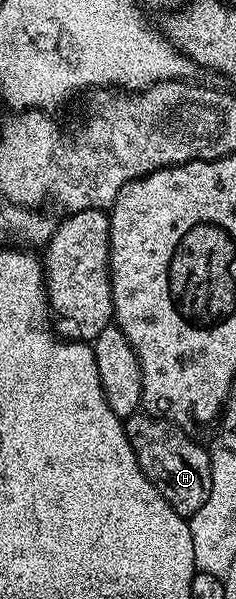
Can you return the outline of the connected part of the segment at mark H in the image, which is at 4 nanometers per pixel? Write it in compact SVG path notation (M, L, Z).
M137 413L123 420L124 431L136 450L136 460L146 477L166 497L166 501L179 515L190 517L202 509L206 497L210 497L210 465L212 457L209 448L199 447L191 434L173 430L167 422L148 413Z

